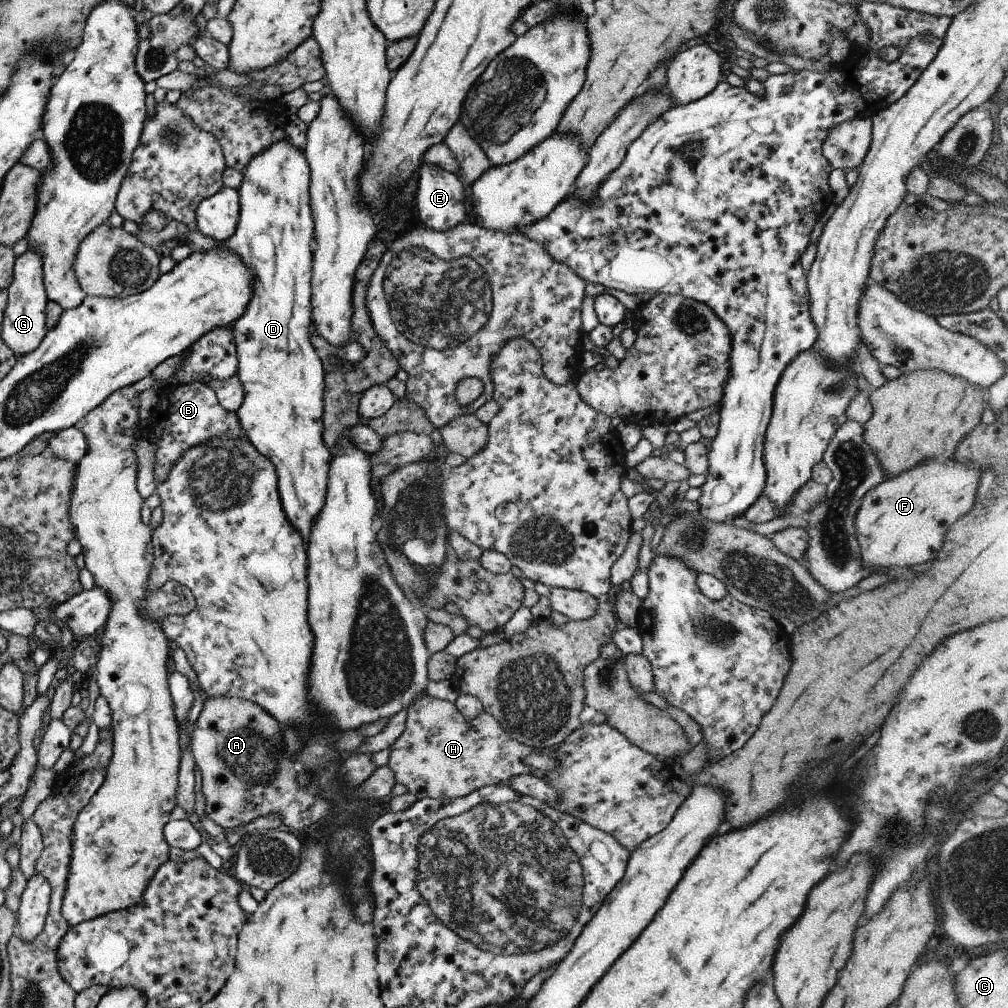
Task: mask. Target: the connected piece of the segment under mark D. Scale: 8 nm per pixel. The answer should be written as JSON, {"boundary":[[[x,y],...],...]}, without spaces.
{"boundary":[[[285,138],[254,154],[241,173],[242,181],[236,190],[238,221],[233,234],[219,243],[194,228],[185,234],[183,242],[192,251],[206,251],[211,247],[229,249],[241,258],[251,273],[252,292],[249,302],[243,314],[231,324],[236,348],[236,375],[244,392],[241,406],[234,413],[243,437],[274,466],[276,489],[284,518],[303,540],[307,540],[324,503],[331,459],[322,439],[324,372],[320,358],[307,338],[307,326],[311,320],[309,276],[314,236],[312,212],[308,206],[310,172],[303,151]]]}

